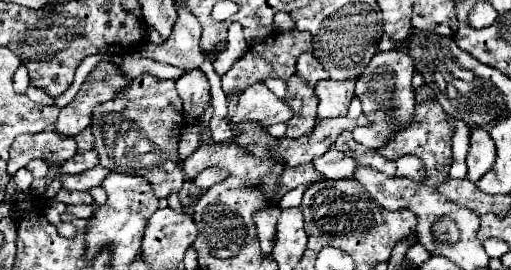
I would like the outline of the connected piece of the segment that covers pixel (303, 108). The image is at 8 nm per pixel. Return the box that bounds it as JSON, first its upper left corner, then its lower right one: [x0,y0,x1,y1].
[284,76,316,138]

